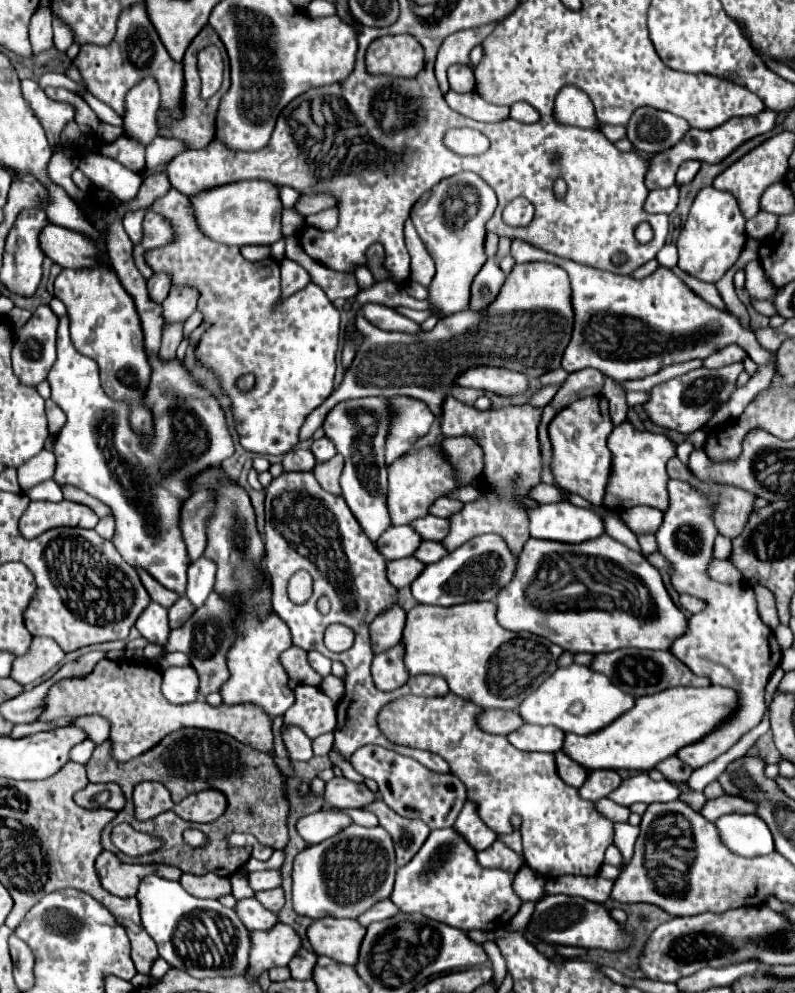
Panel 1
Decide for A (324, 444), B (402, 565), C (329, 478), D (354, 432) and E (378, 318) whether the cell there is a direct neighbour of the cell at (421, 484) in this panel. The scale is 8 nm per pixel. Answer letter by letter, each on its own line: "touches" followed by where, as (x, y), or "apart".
A: apart
B: apart
C: apart
D: touches (386, 497)
E: apart

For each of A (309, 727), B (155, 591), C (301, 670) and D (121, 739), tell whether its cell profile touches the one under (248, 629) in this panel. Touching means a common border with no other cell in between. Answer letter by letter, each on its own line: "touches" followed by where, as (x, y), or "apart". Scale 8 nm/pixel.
A: touches (292, 704)
B: apart
C: touches (283, 666)
D: touches (250, 704)

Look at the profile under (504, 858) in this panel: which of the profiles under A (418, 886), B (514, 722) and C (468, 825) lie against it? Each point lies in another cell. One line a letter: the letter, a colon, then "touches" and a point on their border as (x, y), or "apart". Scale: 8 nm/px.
A: touches (492, 867)
B: apart
C: touches (488, 846)

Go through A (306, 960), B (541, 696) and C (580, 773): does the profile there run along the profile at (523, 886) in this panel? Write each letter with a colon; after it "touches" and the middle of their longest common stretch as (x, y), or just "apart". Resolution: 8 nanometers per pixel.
A: apart
B: apart
C: apart

